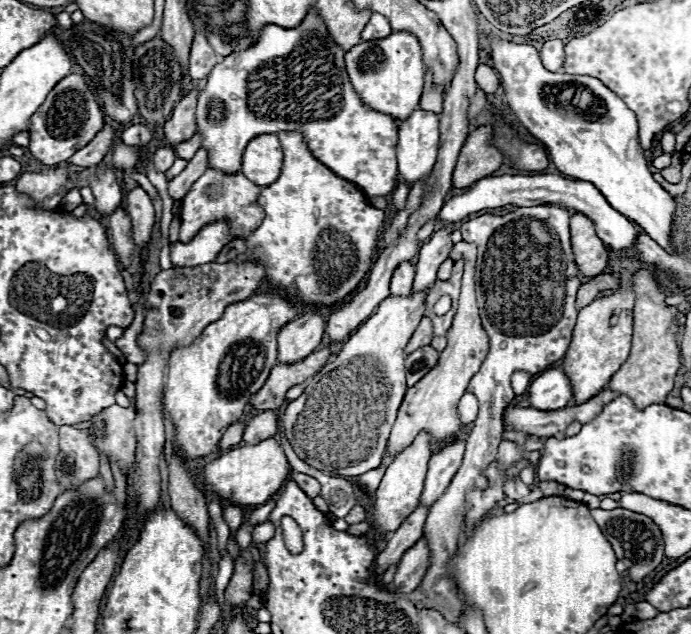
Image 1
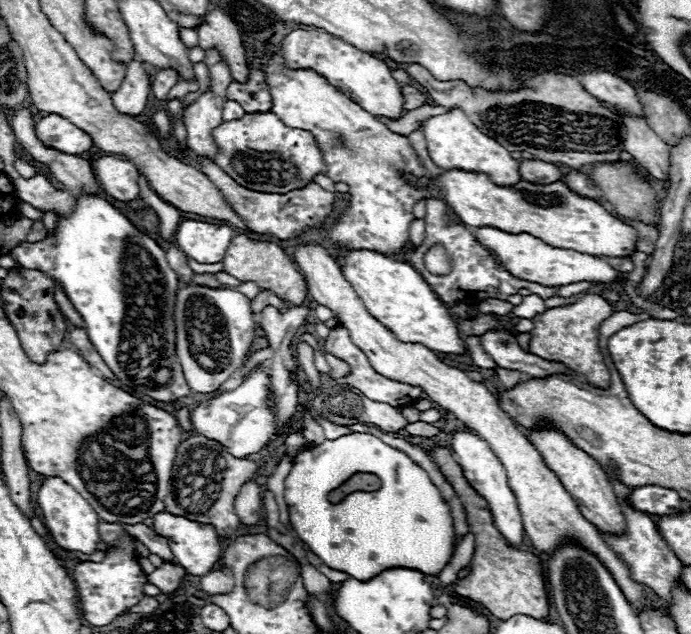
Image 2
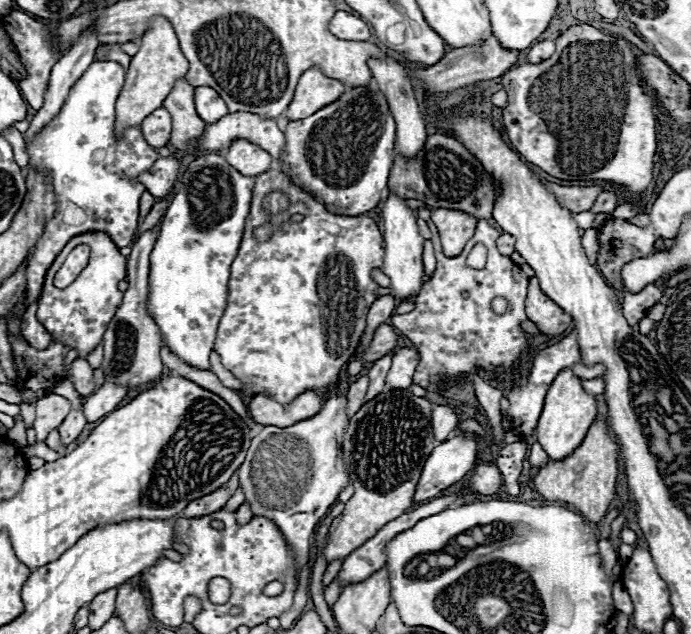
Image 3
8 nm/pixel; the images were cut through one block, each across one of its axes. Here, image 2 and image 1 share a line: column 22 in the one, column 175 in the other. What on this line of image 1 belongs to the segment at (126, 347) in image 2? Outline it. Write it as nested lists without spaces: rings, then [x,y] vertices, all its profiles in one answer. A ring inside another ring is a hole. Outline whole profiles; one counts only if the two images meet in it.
[[[218,220],[206,224],[188,244],[174,242],[170,244],[170,260],[172,266],[178,268],[196,268],[202,264],[216,262],[220,250],[228,246],[232,240],[228,220]]]

